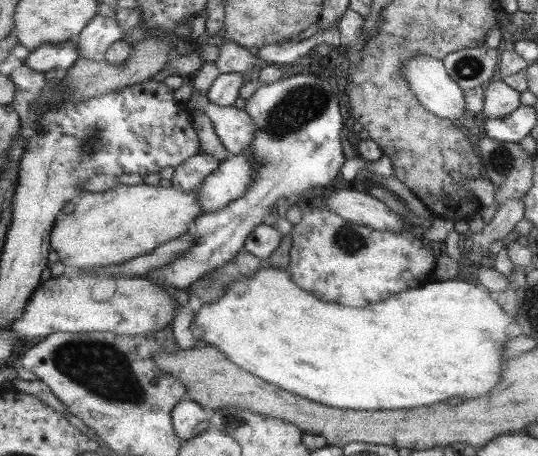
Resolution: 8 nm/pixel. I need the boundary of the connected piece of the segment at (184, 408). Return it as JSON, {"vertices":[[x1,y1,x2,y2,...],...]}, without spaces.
{"vertices":[[187,398,176,405,171,416,173,431,181,440,191,439,209,427,203,409,199,407,197,402]]}

